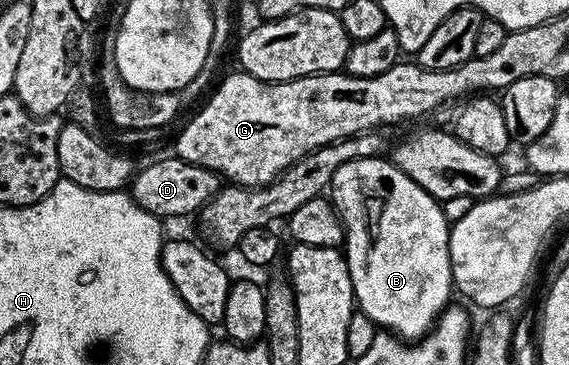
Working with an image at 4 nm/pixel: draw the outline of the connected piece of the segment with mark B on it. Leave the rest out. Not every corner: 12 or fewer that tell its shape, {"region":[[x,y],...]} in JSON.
{"region":[[384,157],[328,193],[360,313],[409,340],[455,290],[442,203]]}

